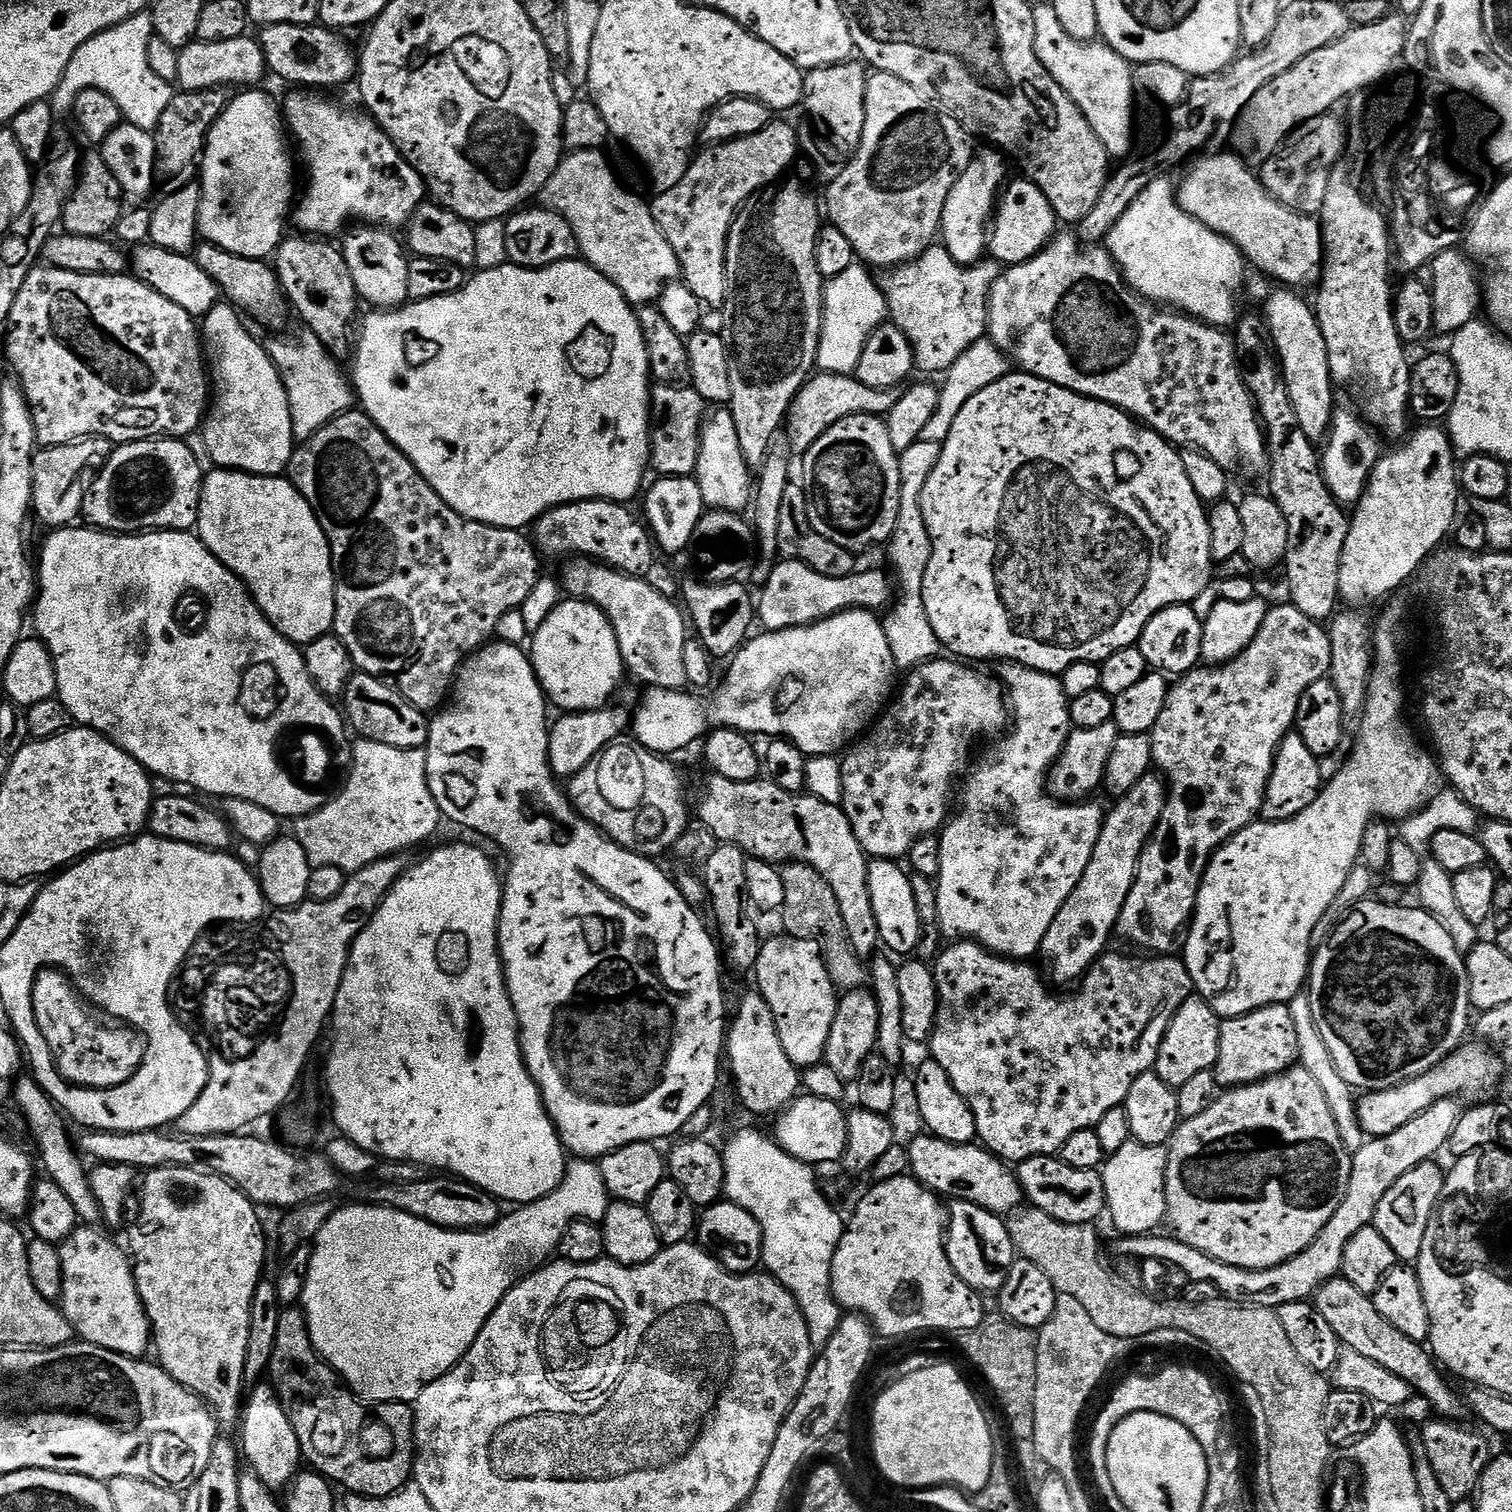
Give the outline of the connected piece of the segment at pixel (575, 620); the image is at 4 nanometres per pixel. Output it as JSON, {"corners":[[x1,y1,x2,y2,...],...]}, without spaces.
{"corners":[[571,598,561,599,560,604,538,626,538,630,530,636,530,659,532,669,540,679,540,687,543,688,545,697,553,705,556,704,565,713,593,712,595,708,603,708,608,700,616,692,620,679,626,676,624,659,618,646,618,638,612,629,612,621,596,604,588,604,584,600]]}

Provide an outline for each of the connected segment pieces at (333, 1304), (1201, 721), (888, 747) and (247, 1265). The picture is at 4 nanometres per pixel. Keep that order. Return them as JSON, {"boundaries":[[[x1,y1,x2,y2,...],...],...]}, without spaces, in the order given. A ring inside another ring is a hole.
{"boundaries":[[[572,1158,567,1161,562,1182,554,1191,546,1194,541,1200,536,1200,533,1204,517,1207,509,1216,508,1213,501,1215,497,1224,479,1232,455,1232,449,1228,439,1228,430,1222,422,1222,422,1218,402,1214,393,1208,381,1208,371,1202,363,1203,356,1204,353,1208,344,1208,341,1212,340,1209,333,1211,326,1226,322,1226,322,1230,317,1234,311,1245,310,1274,306,1278,302,1307,304,1316,308,1320,312,1344,322,1359,333,1368,336,1375,356,1393,361,1401,373,1400,374,1403,380,1404,379,1406,391,1406,394,1404,411,1405,418,1398,418,1394,422,1394,422,1390,427,1384,445,1376,470,1350,474,1338,478,1338,478,1334,482,1330,482,1326,486,1326,490,1314,494,1314,494,1310,500,1305,504,1295,515,1285,518,1274,533,1267,532,1259,535,1256,540,1259,540,1262,547,1261,551,1257,548,1255,559,1249,566,1230,574,1222,579,1220,603,1221,604,1216,608,1213,610,1197,599,1163,592,1158]],[[1284,602,1277,608,1276,605,1269,607,1266,622,1262,622,1262,630,1258,630,1254,642,1250,642,1250,646,1246,646,1246,650,1242,650,1242,654,1238,654,1230,662,1219,666,1197,666,1192,671,1183,673,1177,679,1180,681,1177,684,1175,681,1169,687,1166,706,1162,706,1162,714,1158,717,1158,722,1152,727,1150,733,1152,737,1152,763,1159,769,1167,783,1168,801,1154,834,1148,840,1150,850,1145,851,1144,857,1140,859,1140,865,1136,871,1136,881,1130,890,1130,898,1126,898,1126,906,1124,907,1124,915,1130,918,1130,936,1136,936,1136,943,1142,938,1148,938,1148,931,1151,928,1176,932,1176,924,1180,924,1180,920,1184,920,1184,916,1188,916,1188,908,1196,908,1200,883,1204,877,1204,872,1208,869,1208,861,1211,860,1212,855,1231,836,1241,832,1247,824,1253,823,1261,815,1266,786,1270,782,1270,774,1276,761,1276,751,1280,749,1280,743,1288,737,1288,733,1293,731,1298,714,1298,702,1302,702,1302,694,1306,694,1306,690,1310,690,1310,686,1314,686,1314,682,1328,676,1330,654,1330,638,1327,627,1323,623,1306,618,1306,614,1302,614,1302,610,1298,610,1292,603],[1159,912,1164,912,1164,917,1161,920]],[[937,658,928,660,924,664,911,669,907,673,908,681,904,684,904,689,885,707,882,715,867,729,863,738,857,739,855,743,847,749,846,755,842,760,840,773,842,774,842,786,844,787,844,799,842,807,844,813,848,815,850,826,854,830,854,838,858,838,858,842,862,846,862,850,872,858,882,860,896,860,897,858,907,857,908,851,924,836,931,836,939,833,944,825,950,819,950,811,948,807,954,804,954,788,952,792,952,779,955,776,963,777,969,771,968,751,972,748,972,743,979,736,996,736,1009,727,1010,724,1010,705,1006,699,1006,689,995,675,987,676,984,672,979,672,979,667,969,666,967,663,961,662,956,658]],[[150,1168,143,1173,142,1183,138,1188,138,1196,140,1192,140,1233,132,1240,132,1248,130,1247,130,1259,134,1265,136,1274,136,1289,140,1295,140,1301,144,1303,144,1313,148,1315,148,1323,150,1325,150,1336,154,1341,154,1352,156,1348,155,1359,161,1368,168,1371,180,1385,188,1392,193,1392,196,1396,204,1401,207,1407,211,1408,213,1416,216,1417,216,1423,221,1429,235,1429,242,1420,242,1401,246,1396,246,1385,244,1382,244,1367,246,1366,246,1342,250,1338,250,1302,254,1298,254,1290,260,1285,264,1272,264,1228,260,1225,260,1216,257,1205,253,1204,246,1194,242,1194,242,1190,238,1190,228,1180,223,1180,220,1176,214,1176,210,1172,203,1171,199,1168]]]}

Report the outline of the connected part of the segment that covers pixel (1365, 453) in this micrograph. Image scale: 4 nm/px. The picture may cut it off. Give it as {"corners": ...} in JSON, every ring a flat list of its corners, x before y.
{"corners":[[1340,406,1332,413,1332,430,1322,448,1322,467,1328,489,1340,505,1355,506,1362,498,1370,474,1382,455,1379,439,1377,429,1354,409]]}

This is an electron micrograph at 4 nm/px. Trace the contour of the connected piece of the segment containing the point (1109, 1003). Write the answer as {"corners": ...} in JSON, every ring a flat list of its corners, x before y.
{"corners":[[961,940,959,942,952,942,947,945,937,955,934,961,934,971,936,973,936,985,938,986,938,994,941,998,941,1003,938,1006,938,1014,936,1015,936,1029,932,1031,932,1038,930,1041,930,1047,932,1047,932,1052,930,1052,931,1059,938,1062,938,1066,942,1066,942,1070,946,1070,946,1074,950,1074,950,1082,954,1082,954,1090,958,1090,958,1094,962,1094,962,1098,970,1106,970,1110,974,1114,976,1119,976,1134,979,1143,983,1147,987,1148,989,1152,994,1156,1000,1157,1001,1160,1005,1162,1019,1162,1021,1160,1029,1160,1035,1156,1054,1156,1060,1151,1060,1147,1066,1142,1066,1138,1070,1138,1070,1134,1078,1134,1078,1130,1086,1130,1087,1128,1095,1128,1098,1122,1102,1122,1102,1118,1106,1115,1106,1110,1114,1110,1115,1108,1121,1107,1123,1105,1124,1099,1130,1094,1130,1086,1134,1086,1134,1082,1138,1082,1138,1078,1142,1074,1153,1071,1156,1067,1156,1059,1158,1058,1158,1046,1162,1046,1162,1038,1166,1034,1166,1030,1170,1026,1170,1022,1174,1018,1174,1014,1178,1014,1178,1010,1182,1006,1182,1002,1186,1002,1189,996,1193,995,1194,989,1192,987,1192,979,1190,974,1186,970,1183,959,1177,958,1172,954,1156,954,1151,958,1144,958,1148,960,1139,960,1136,956,1123,956,1120,952,1112,952,1113,950,1105,951,1104,955,1088,969,1085,974,1084,979,1079,981,1077,990,1073,996,1055,996,1051,992,1053,989,1049,987,1046,983,1044,985,1044,980,1040,977,1040,972,1036,968,1031,968,1033,965,1028,962,1021,962,1018,960,1009,960,1005,957,998,956,994,952,989,952,988,949,982,947,981,944,975,943,970,940]]}

